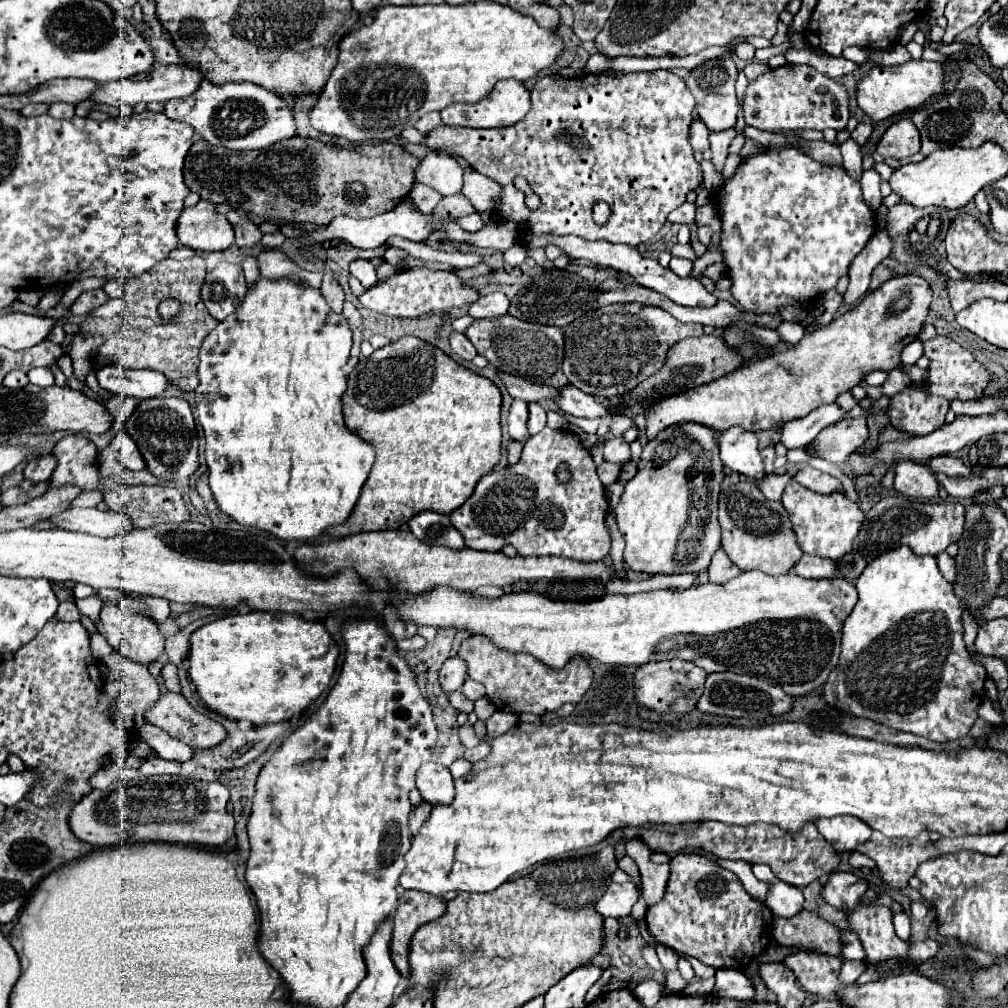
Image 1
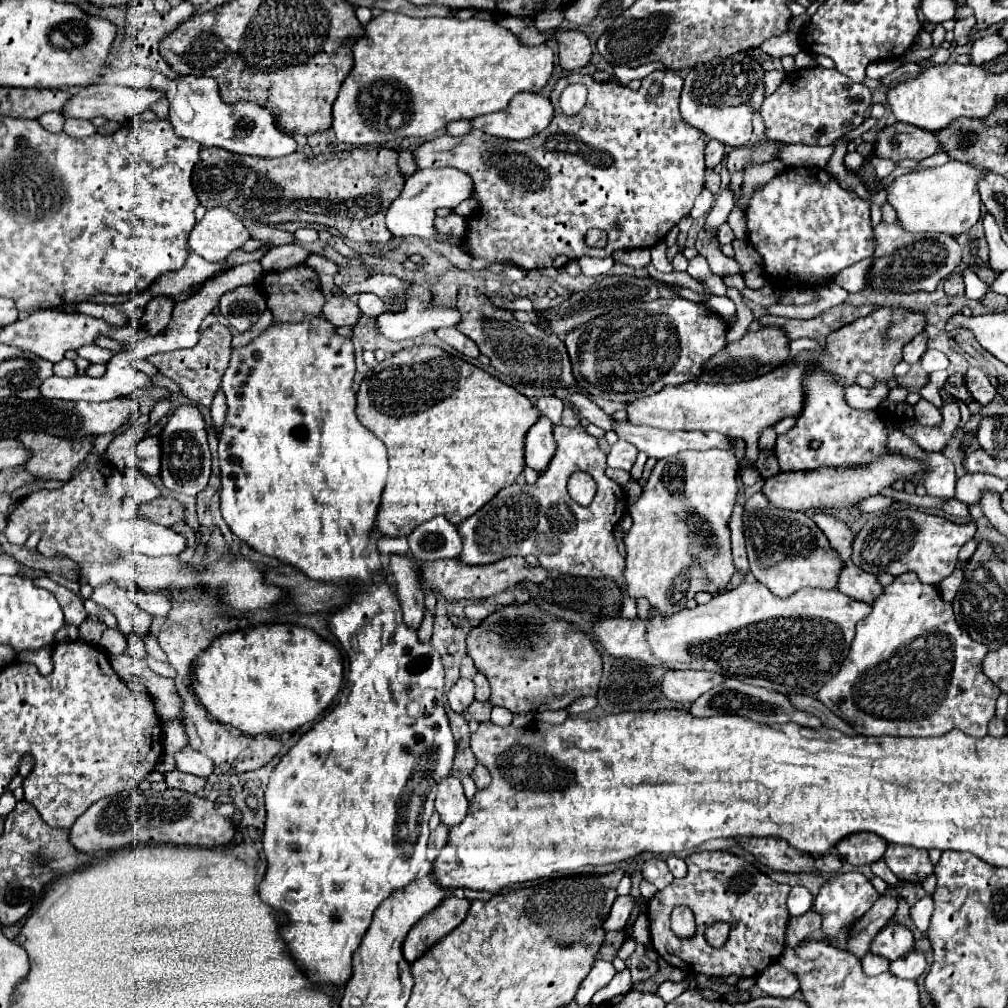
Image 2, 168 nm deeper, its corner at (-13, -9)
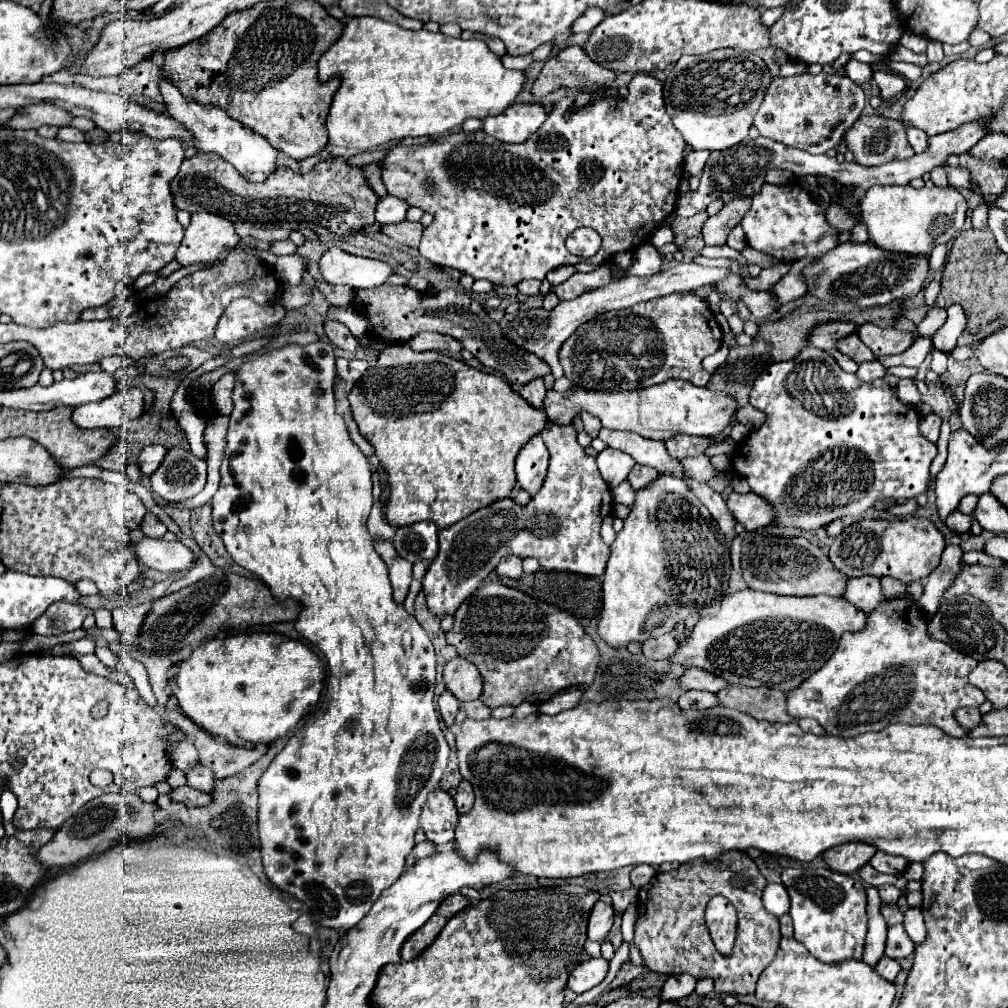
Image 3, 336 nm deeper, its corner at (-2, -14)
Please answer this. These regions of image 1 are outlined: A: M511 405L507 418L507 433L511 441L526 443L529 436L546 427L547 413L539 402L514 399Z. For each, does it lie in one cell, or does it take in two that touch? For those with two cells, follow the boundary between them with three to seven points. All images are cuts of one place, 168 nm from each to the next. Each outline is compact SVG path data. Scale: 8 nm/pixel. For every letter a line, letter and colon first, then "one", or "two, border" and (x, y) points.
A: two, border (528, 403), (527, 428), (529, 435)

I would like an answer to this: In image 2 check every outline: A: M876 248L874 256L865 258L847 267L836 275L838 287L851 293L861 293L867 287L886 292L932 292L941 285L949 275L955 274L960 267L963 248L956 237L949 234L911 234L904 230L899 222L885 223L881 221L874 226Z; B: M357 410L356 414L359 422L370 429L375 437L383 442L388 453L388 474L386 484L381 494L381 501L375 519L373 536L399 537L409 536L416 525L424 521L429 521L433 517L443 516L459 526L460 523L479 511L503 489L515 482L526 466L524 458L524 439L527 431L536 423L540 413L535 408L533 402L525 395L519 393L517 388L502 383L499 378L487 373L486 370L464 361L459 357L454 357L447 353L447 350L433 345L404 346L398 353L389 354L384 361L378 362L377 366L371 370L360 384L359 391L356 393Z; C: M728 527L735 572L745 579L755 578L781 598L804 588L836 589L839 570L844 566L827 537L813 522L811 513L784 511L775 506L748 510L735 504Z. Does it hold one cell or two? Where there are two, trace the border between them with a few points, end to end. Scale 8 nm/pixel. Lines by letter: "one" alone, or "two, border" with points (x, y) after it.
A: two, border (873, 256), (871, 268), (867, 275), (868, 286)
B: one
C: two, border (744, 508), (741, 520), (745, 551), (751, 576)

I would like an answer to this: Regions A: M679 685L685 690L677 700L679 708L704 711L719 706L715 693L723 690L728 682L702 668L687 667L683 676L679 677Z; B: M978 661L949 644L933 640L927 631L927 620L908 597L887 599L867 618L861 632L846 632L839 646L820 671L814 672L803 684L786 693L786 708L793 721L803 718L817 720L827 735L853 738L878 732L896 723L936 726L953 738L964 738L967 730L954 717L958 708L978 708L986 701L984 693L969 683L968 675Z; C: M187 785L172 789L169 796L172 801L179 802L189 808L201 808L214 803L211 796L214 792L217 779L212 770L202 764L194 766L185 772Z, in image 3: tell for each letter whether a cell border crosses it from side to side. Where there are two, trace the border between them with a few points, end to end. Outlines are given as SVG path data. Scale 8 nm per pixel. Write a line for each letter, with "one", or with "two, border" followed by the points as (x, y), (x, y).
A: two, border (685, 691), (688, 689), (700, 689), (714, 693)
B: one
C: two, border (186, 785), (199, 791), (211, 794)

